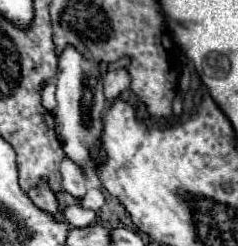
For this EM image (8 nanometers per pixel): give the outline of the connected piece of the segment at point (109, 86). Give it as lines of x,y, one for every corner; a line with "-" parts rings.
124,68
120,70
114,70
114,72
108,72
104,76
104,90
106,90
106,100
108,102
114,102
116,98
120,98
120,94
124,90
128,90
130,86
130,76

